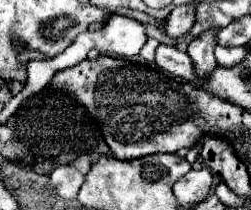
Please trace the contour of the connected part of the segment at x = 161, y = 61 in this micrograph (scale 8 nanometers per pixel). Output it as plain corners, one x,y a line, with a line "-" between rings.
160,45
156,49
156,65
176,77
184,77
188,81
194,79
194,73
192,73
192,61
188,57
188,53
182,53
178,51
176,47
170,47
170,45

